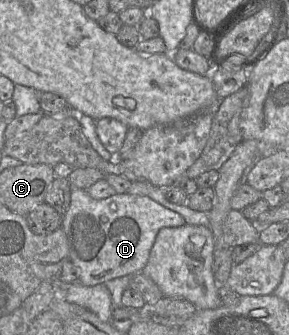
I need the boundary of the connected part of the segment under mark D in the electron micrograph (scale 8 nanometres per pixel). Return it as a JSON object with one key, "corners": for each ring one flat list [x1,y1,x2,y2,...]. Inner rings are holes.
{"corners":[[71,184,70,206,62,216,60,228,65,232,68,240,69,259,76,268,78,282,84,286,95,286,117,277,141,272,147,264,159,230,185,224,187,224,185,219,179,213,147,196,126,193,115,194,105,199,94,199,86,190]]}

